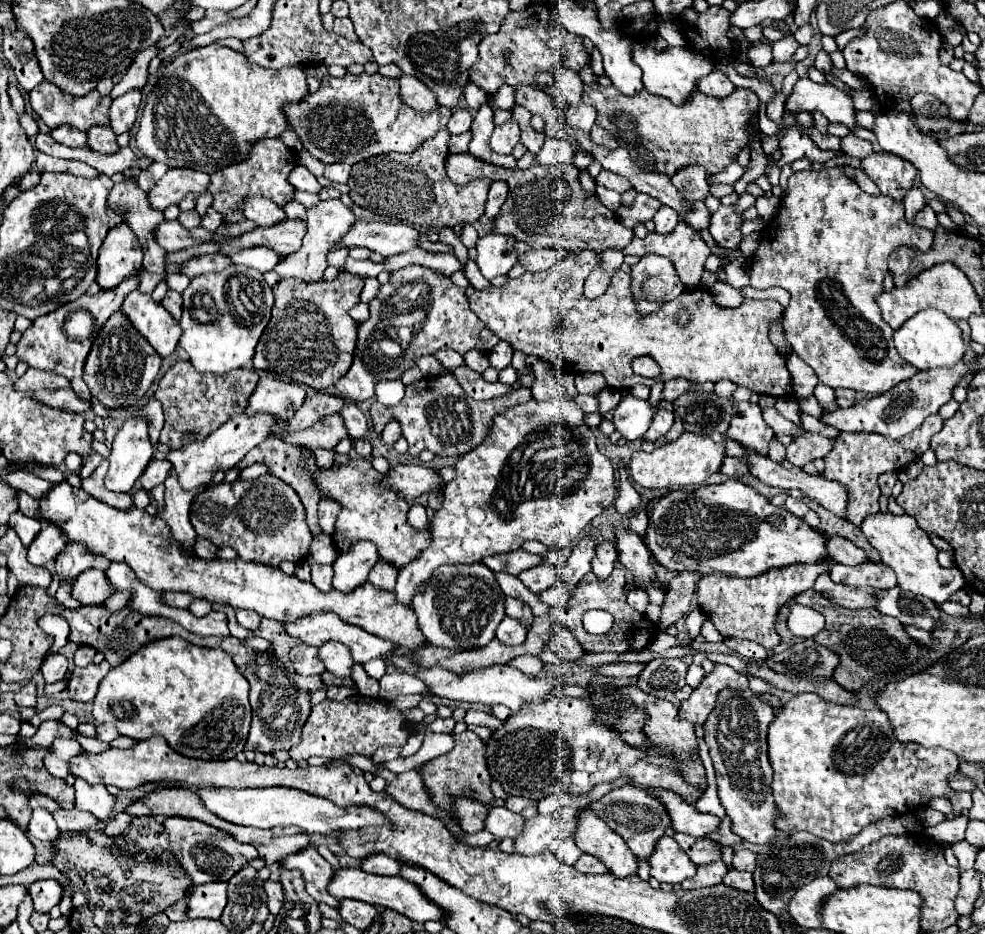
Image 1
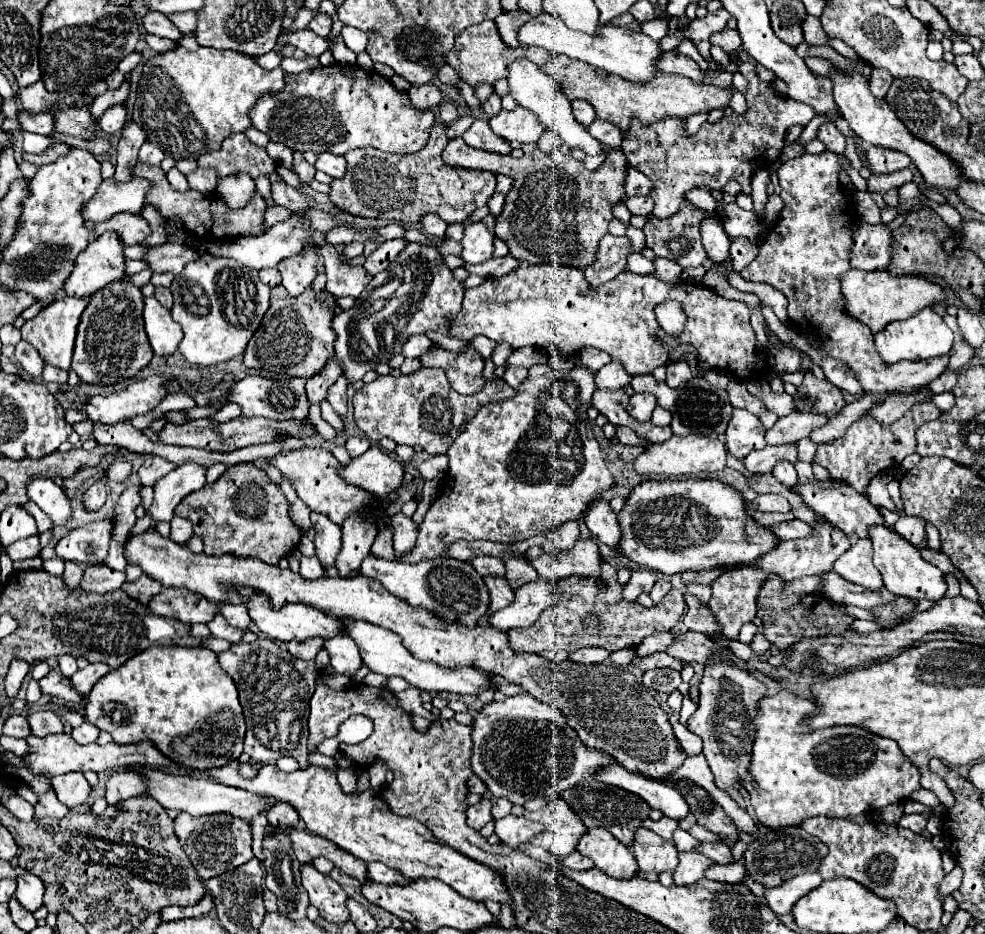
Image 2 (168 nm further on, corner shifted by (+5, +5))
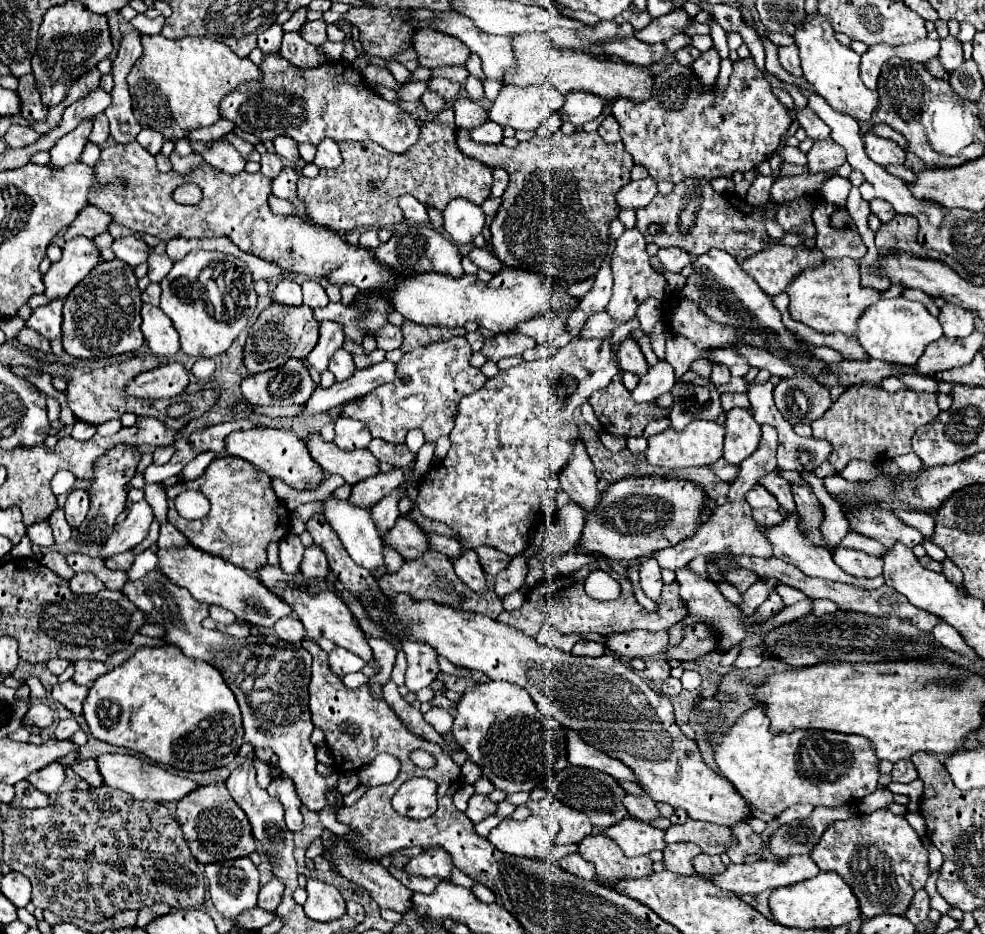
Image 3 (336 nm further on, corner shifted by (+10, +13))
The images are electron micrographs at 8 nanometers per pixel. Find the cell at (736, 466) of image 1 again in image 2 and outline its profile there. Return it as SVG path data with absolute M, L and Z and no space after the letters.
M792 444L790 446L766 446L764 450L754 450L744 458L748 472L772 472L778 460L788 460L790 464L796 464L800 460L798 448Z

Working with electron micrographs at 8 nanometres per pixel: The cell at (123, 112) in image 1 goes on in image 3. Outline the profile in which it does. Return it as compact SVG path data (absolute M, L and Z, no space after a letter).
M97 114L93 120L93 132L89 136L89 140L97 146L103 146L103 142L109 138L109 120L105 114Z

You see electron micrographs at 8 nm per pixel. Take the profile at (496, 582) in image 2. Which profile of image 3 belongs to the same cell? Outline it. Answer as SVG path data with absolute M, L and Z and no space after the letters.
M467 550L465 556L461 556L459 560L453 562L455 566L455 574L477 594L485 594L489 590L489 582L487 582L487 576L477 560L477 554L475 550Z

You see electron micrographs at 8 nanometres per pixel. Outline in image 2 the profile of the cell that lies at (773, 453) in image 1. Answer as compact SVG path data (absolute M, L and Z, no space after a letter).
M778 462L776 468L774 468L774 478L776 478L782 486L786 486L788 490L792 490L792 488L796 486L796 482L798 482L796 470L794 470L794 466L792 466L790 462Z

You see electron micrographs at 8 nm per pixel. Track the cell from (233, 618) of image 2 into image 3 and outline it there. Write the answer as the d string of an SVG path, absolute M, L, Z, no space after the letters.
M211 606L211 618L219 624L233 624L235 622L235 616L233 612L221 608L221 606Z

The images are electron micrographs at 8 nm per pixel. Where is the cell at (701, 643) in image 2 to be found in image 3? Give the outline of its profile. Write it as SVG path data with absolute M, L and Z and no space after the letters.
M633 630L619 636L605 636L605 642L611 652L625 658L651 658L659 656L669 646L669 630L649 632Z

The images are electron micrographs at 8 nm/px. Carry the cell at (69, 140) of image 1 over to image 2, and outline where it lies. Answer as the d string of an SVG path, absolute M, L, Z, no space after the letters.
M18 110L18 122L28 132L36 132L36 134L44 134L44 136L54 132L54 120L52 120L52 114L48 114L48 112L32 114L26 110Z

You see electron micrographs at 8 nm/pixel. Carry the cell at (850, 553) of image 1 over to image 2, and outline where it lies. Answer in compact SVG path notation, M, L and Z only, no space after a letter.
M790 520L790 522L782 522L782 524L772 524L772 526L768 526L768 530L780 542L786 542L786 540L792 540L792 538L808 536L808 532L812 532L812 526L802 522L802 520Z

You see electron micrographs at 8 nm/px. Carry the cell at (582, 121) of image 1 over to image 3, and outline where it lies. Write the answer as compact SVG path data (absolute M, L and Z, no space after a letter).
M569 92L565 94L565 104L559 110L563 122L571 122L575 128L581 128L587 120L593 120L601 114L603 100L589 96L589 92Z

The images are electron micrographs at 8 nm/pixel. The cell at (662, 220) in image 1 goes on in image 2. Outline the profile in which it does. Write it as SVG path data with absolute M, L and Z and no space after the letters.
M740 62L738 72L748 80L744 98L748 110L744 114L724 116L716 124L702 124L702 128L690 136L684 128L682 118L664 118L654 124L642 124L632 120L628 132L622 140L622 152L632 168L642 170L654 180L650 196L654 198L654 216L670 218L682 206L684 192L692 188L722 190L728 180L736 180L742 186L750 186L750 178L758 168L770 168L782 152L784 134L794 124L808 124L814 118L814 108L808 104L776 96L770 82L758 78L756 66L752 62Z

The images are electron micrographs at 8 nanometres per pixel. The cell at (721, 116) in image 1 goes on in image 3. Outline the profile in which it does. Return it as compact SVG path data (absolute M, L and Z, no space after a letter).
M525 34L525 36L513 38L513 50L515 50L519 68L515 74L507 76L507 84L515 84L515 86L553 84L561 94L583 90L603 98L605 102L615 102L619 98L645 102L651 98L655 74L647 66L627 64L627 62L609 62L609 60L599 60L591 54L569 52L563 48L557 48L547 36L541 36L541 34Z

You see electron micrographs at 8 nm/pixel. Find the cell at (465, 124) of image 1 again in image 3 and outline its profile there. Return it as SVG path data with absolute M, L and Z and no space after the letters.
M425 92L425 94L421 96L421 100L423 100L425 108L427 108L429 112L433 112L433 114L439 114L439 112L445 108L445 100L443 100L439 94L435 94L435 92Z

